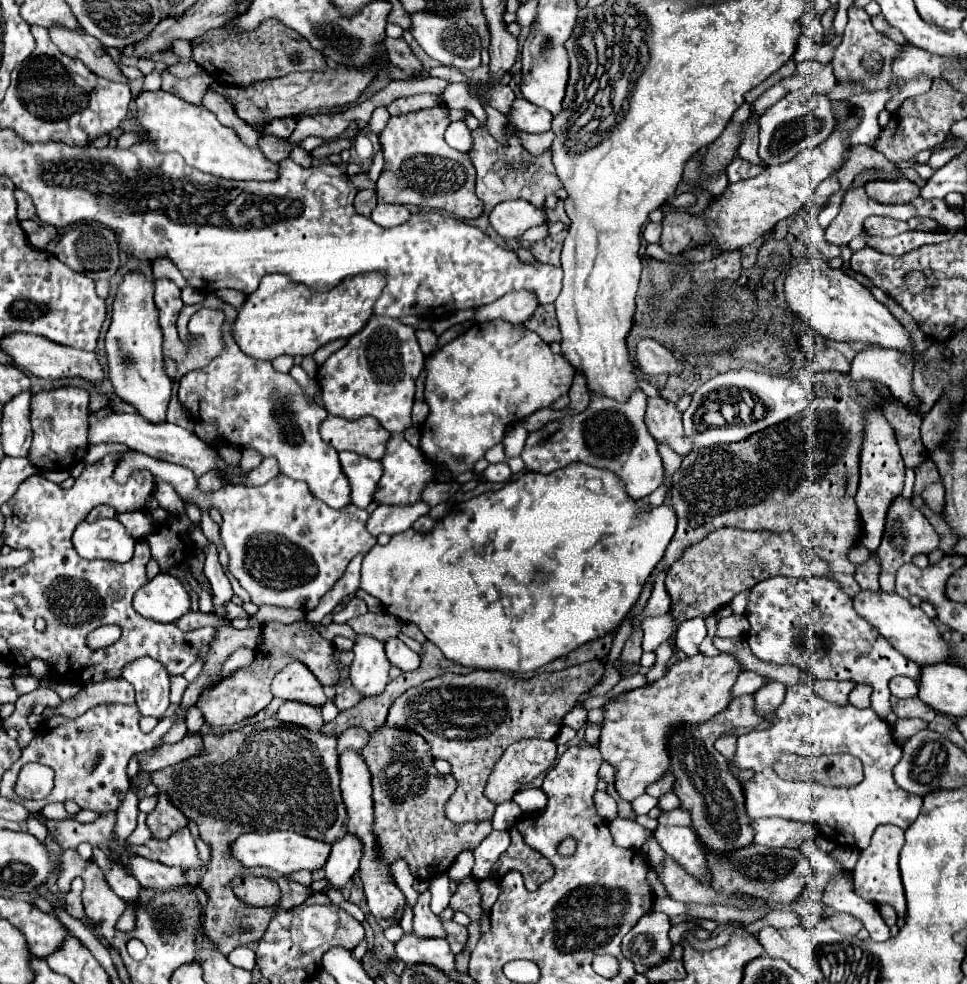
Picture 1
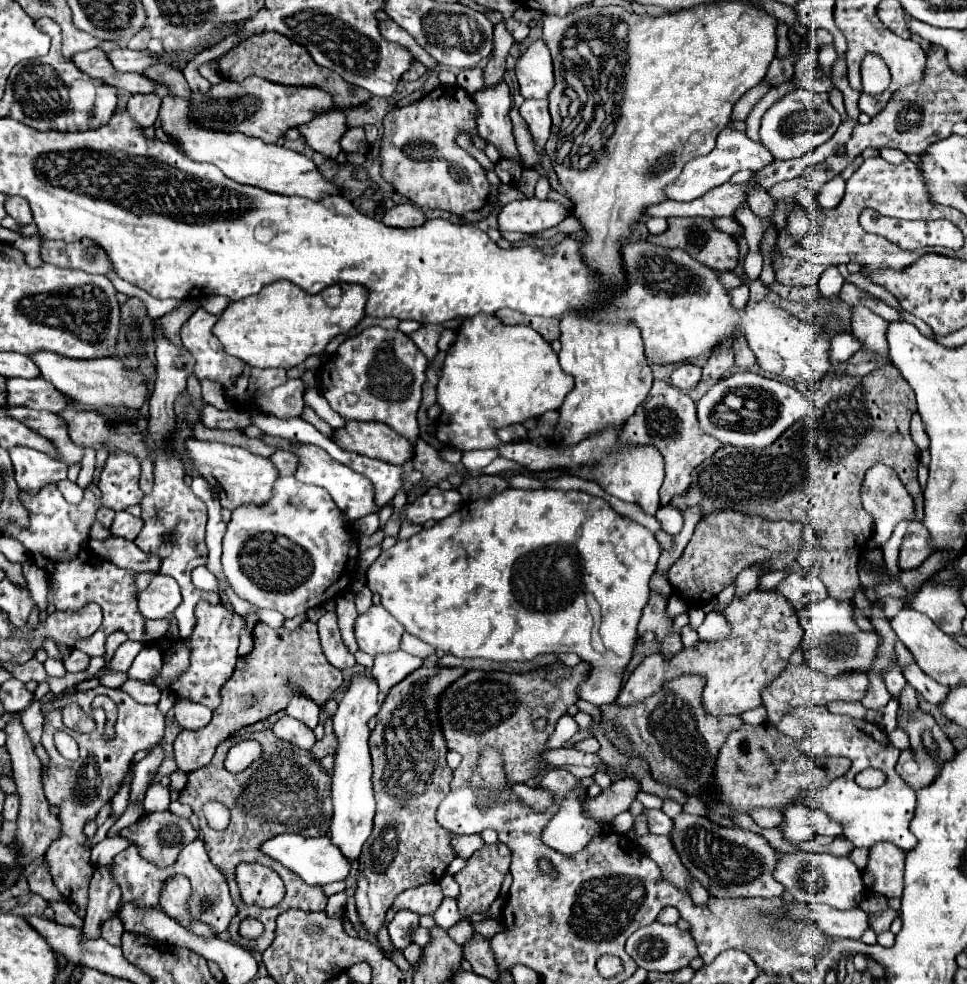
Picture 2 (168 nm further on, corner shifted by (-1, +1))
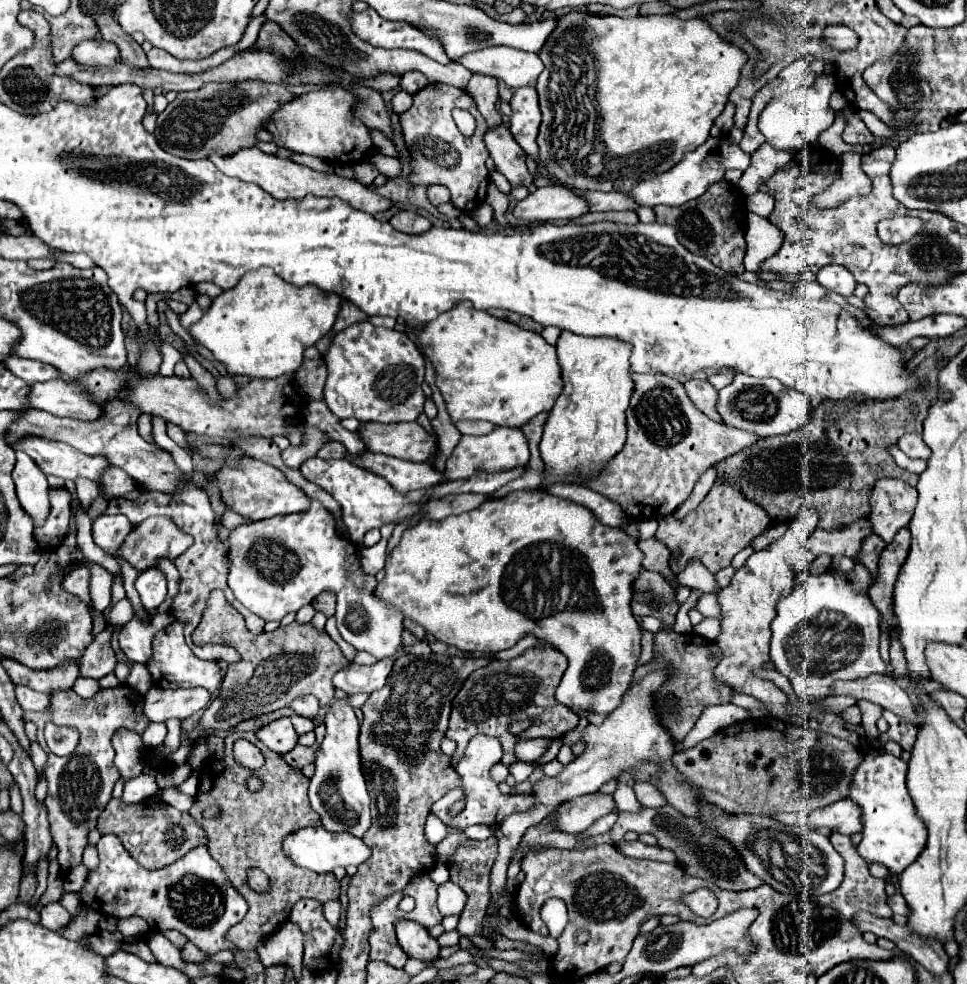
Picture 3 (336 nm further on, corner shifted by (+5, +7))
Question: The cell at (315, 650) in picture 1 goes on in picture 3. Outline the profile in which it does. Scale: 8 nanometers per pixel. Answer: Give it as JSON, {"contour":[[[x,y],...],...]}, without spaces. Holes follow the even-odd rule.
{"contour":[[[212,591],[208,611],[196,627],[194,643],[230,643],[242,657],[238,663],[228,665],[220,695],[204,709],[200,719],[204,735],[192,743],[188,757],[188,763],[194,769],[200,769],[208,757],[208,737],[212,731],[232,729],[246,719],[288,707],[294,699],[304,695],[314,695],[318,697],[320,705],[328,705],[334,699],[334,673],[350,665],[328,633],[316,631],[310,623],[302,625],[294,621],[286,627],[278,627],[272,633],[248,633],[244,617],[226,601],[222,591]]]}

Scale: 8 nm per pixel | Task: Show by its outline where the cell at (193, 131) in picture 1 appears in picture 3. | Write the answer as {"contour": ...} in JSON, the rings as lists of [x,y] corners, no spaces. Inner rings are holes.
{"contour":[[[244,147],[238,149],[236,153],[222,157],[220,153],[210,153],[208,157],[224,175],[228,177],[236,177],[240,181],[248,181],[248,183],[256,183],[260,185],[266,193],[270,193],[276,199],[300,199],[308,193],[316,195],[316,197],[340,197],[346,203],[350,203],[354,209],[366,211],[370,215],[378,213],[378,211],[386,211],[392,201],[386,197],[380,197],[378,193],[370,191],[368,187],[364,187],[362,183],[358,183],[356,179],[346,179],[340,177],[336,173],[318,173],[306,165],[300,165],[288,157],[278,157],[278,155],[268,155],[264,151],[260,151],[258,147]]]}

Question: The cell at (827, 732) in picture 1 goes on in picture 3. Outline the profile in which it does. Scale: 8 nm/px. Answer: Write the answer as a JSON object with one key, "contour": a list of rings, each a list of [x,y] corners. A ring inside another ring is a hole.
{"contour":[[[864,753],[864,761],[852,775],[848,799],[860,807],[862,841],[858,853],[868,861],[878,861],[898,875],[920,855],[926,845],[926,827],[914,815],[914,805],[906,789],[908,765],[890,753]]]}

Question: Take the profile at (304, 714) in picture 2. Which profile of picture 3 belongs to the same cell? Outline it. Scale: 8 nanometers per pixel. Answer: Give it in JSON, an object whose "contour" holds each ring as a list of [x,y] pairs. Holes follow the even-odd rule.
{"contour":[[[292,715],[290,719],[292,719],[292,725],[294,725],[294,729],[296,729],[296,733],[298,733],[298,735],[304,735],[306,731],[312,731],[312,729],[314,729],[314,723],[312,723],[310,719],[306,719],[306,717]]]}

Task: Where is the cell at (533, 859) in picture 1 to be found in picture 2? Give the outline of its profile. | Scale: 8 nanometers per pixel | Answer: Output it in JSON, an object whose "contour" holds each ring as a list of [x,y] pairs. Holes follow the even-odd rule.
{"contour":[[[504,843],[484,845],[466,861],[466,867],[458,871],[458,875],[454,875],[454,879],[458,877],[458,885],[460,885],[458,909],[464,917],[470,917],[472,913],[484,913],[490,909],[492,901],[500,893],[500,885],[508,873],[508,867],[510,867],[510,849]]]}

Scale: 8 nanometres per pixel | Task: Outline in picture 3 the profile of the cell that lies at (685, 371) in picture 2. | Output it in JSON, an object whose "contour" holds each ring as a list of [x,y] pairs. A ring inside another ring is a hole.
{"contour":[[[688,379],[688,381],[684,383],[684,389],[686,389],[690,401],[692,401],[702,413],[706,413],[706,415],[708,415],[710,419],[714,419],[714,421],[720,421],[720,415],[718,415],[716,409],[714,409],[718,393],[716,393],[716,389],[714,389],[708,381]]]}

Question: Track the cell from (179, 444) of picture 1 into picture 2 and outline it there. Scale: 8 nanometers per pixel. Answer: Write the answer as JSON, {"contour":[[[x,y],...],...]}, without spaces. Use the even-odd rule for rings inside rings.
{"contour":[[[188,439],[186,449],[190,453],[190,459],[196,467],[196,471],[208,479],[214,491],[224,491],[224,497],[220,497],[224,509],[238,509],[240,505],[266,505],[272,499],[272,487],[278,479],[278,469],[270,459],[264,459],[260,455],[254,455],[242,447],[222,445],[222,443],[208,443],[198,439]]]}

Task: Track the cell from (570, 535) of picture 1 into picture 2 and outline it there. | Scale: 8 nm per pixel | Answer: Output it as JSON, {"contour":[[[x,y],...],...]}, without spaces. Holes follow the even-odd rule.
{"contour":[[[506,489],[494,497],[466,503],[454,515],[438,521],[430,529],[422,529],[420,533],[416,533],[406,541],[398,539],[392,549],[382,551],[380,557],[370,565],[368,587],[372,593],[380,595],[384,609],[398,623],[402,623],[408,633],[456,657],[470,657],[470,659],[478,657],[478,659],[492,659],[492,661],[530,661],[532,657],[542,653],[576,653],[584,663],[592,667],[588,679],[578,685],[578,697],[600,707],[600,705],[612,705],[622,689],[622,677],[634,655],[634,647],[638,639],[636,627],[642,617],[642,609],[646,607],[650,597],[648,583],[656,571],[658,557],[660,557],[660,543],[654,539],[654,535],[640,523],[634,523],[632,519],[618,515],[600,497],[592,497],[580,491],[558,491],[558,489],[538,489],[538,491]]]}

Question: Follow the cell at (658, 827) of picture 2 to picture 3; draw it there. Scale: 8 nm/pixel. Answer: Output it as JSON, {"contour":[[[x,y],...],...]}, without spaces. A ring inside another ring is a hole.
{"contour":[[[618,783],[618,789],[614,791],[614,801],[618,811],[630,811],[630,813],[638,813],[642,809],[642,803],[636,799],[634,791],[630,785],[626,783]]]}

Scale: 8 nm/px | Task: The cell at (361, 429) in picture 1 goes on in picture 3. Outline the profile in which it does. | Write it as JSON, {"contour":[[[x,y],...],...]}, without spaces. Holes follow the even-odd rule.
{"contour":[[[372,421],[368,425],[360,423],[358,433],[372,453],[384,453],[404,461],[428,461],[436,453],[436,439],[416,421],[396,425],[380,425]]]}

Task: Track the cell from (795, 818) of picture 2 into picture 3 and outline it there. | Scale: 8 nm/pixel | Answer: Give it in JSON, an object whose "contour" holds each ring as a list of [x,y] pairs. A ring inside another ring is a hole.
{"contour":[[[850,799],[836,801],[832,805],[826,805],[824,809],[816,809],[808,815],[808,827],[810,829],[820,829],[828,827],[834,833],[844,833],[844,835],[854,835],[860,833],[862,823],[860,823],[860,811]]]}

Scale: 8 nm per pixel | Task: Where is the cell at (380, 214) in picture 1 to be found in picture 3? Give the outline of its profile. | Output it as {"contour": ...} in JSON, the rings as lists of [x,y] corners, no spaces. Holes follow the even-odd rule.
{"contour":[[[402,209],[398,211],[396,215],[392,215],[390,219],[390,225],[402,233],[410,233],[410,235],[416,235],[416,233],[424,233],[428,231],[432,225],[426,217],[418,215],[416,211],[408,211],[408,209]]]}

